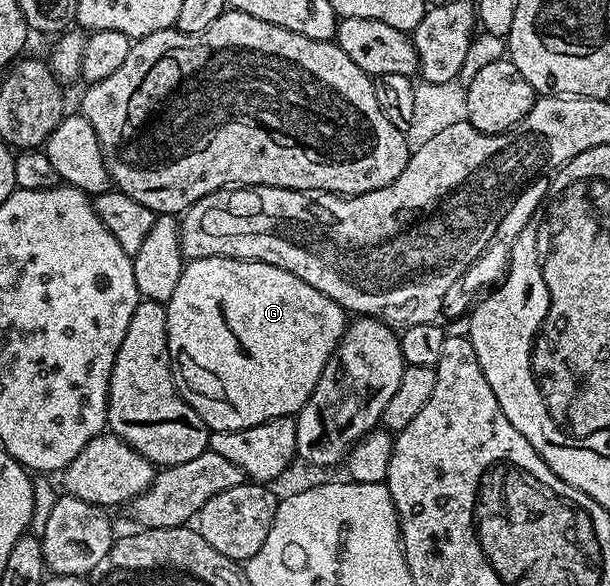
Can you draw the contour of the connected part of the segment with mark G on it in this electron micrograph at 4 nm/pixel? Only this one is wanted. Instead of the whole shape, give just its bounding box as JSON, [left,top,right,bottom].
[165,256,348,432]

